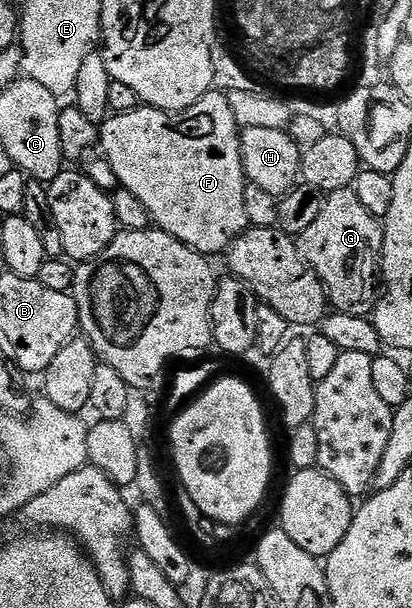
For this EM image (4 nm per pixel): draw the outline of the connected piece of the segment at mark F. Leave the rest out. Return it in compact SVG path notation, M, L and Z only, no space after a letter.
M212 90L207 95L202 96L193 106L189 106L180 112L166 112L160 108L150 106L140 106L132 112L121 112L108 115L107 119L101 124L101 149L107 155L107 160L111 163L111 168L115 171L115 176L119 179L118 183L124 188L128 188L133 194L141 198L141 202L150 213L154 227L168 232L173 238L177 238L182 244L187 244L194 248L196 252L212 254L230 249L236 236L247 231L247 210L245 208L245 190L249 183L247 174L243 170L243 142L241 139L241 129L235 120L235 115L231 109L231 101L222 91Z

